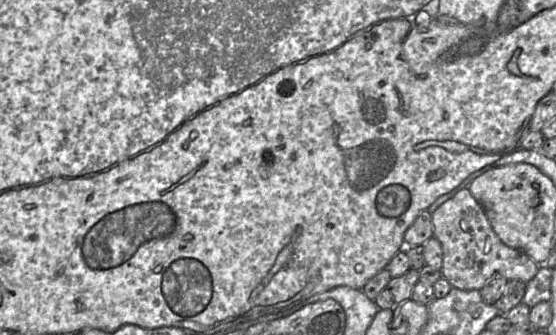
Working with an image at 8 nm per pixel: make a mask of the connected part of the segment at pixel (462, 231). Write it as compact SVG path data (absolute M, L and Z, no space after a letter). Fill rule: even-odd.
M467 188L458 191L431 215L433 236L439 240L443 251L441 275L452 287L480 290L495 275L526 284L536 275L540 265L524 252L509 247L500 240L483 207Z

